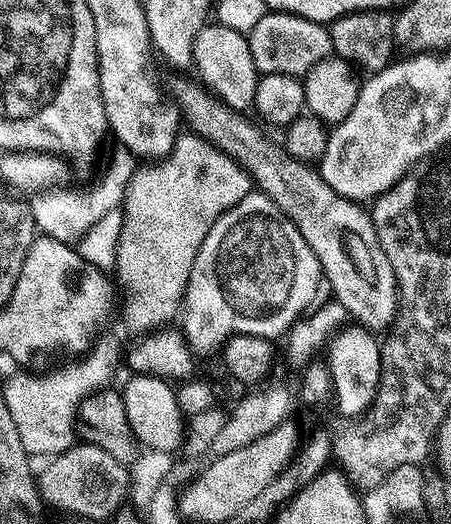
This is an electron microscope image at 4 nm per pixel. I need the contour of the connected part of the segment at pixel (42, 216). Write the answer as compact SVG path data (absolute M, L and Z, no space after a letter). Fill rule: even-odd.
M115 144L114 151L100 181L88 191L52 189L46 187L33 192L29 198L35 228L43 235L66 244L77 244L83 235L107 211L120 207L126 196L127 185L136 168L136 158L130 148Z

